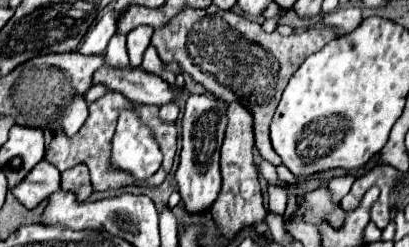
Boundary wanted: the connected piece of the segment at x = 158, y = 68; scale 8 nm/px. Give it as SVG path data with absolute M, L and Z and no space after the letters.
M149 47L145 51L141 69L145 69L147 73L153 73L157 77L161 77L163 81L169 81L169 87L175 87L175 75L171 71L167 71L167 67L161 63L161 59L159 59L159 55L157 55L157 51L153 47Z

